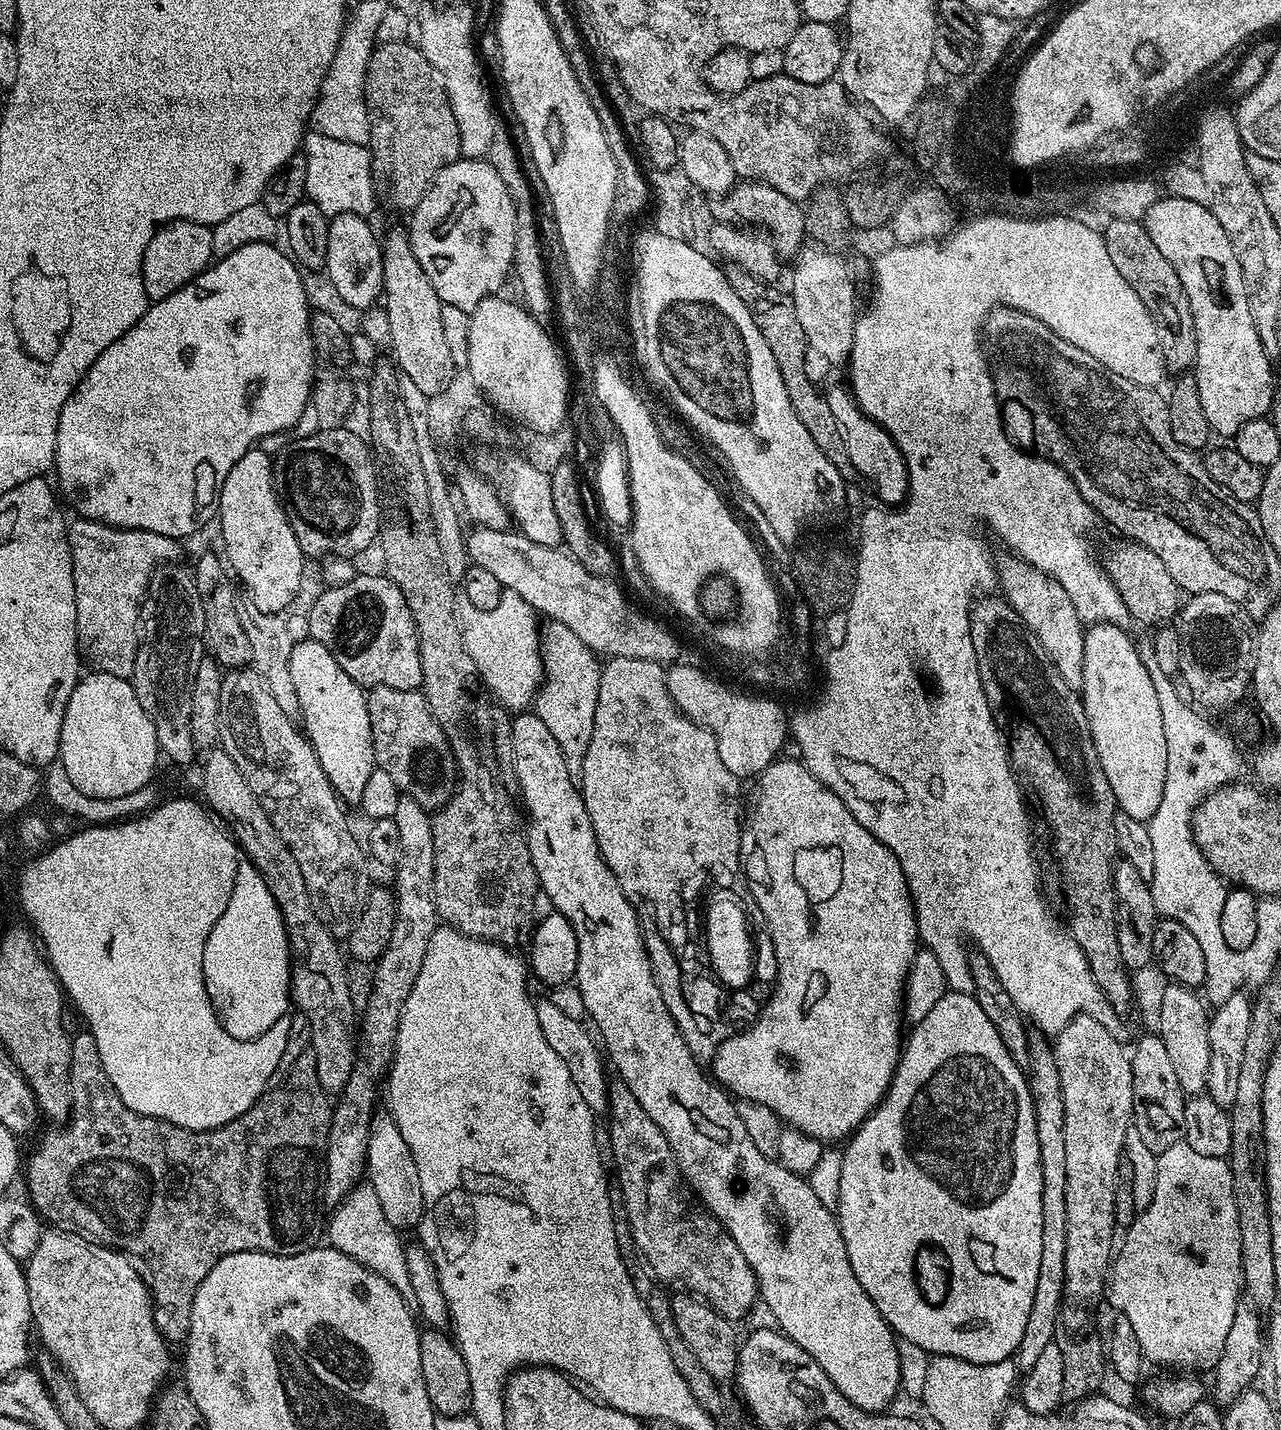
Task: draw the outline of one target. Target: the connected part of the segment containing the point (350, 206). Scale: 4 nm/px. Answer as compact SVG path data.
M309 131L304 138L302 154L307 162L305 195L322 210L324 216L331 218L338 213L354 213L371 217L376 206L377 189L369 147Z

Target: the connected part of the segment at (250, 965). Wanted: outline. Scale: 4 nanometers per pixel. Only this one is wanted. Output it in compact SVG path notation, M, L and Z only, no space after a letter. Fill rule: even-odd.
M242 858L237 861L235 868L234 887L231 890L230 901L226 904L226 910L223 912L218 922L214 924L214 929L207 936L206 944L203 947L202 954L202 970L204 985L212 1000L213 1007L217 1010L217 1019L224 1028L224 1032L230 1034L231 1037L238 1038L240 1041L250 1041L254 1038L261 1037L262 1034L270 1030L270 1026L274 1026L274 1022L283 1019L289 1012L291 1007L291 956L289 954L288 935L285 930L285 923L282 922L281 911L278 910L277 903L274 902L274 896L267 889L266 882L262 876L258 874L257 868L247 860Z

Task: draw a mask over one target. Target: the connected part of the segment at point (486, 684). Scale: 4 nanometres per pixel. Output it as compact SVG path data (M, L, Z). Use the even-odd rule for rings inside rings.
M504 590L494 610L478 610L466 602L461 603L458 619L466 650L483 687L487 691L489 688L491 698L507 710L527 709L535 701L544 679L538 624L536 628L538 614L525 600L518 598L518 594Z

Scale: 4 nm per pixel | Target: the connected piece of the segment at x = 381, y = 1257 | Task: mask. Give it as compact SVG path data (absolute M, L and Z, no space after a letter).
M361 1182L335 1205L332 1217L326 1220L327 1243L354 1258L354 1262L362 1262L374 1274L386 1278L394 1290L405 1294L411 1293L410 1272L406 1270L406 1254L404 1253L405 1241L400 1241L401 1233L386 1220L385 1213L381 1209L381 1203L374 1194L374 1188L368 1182Z

